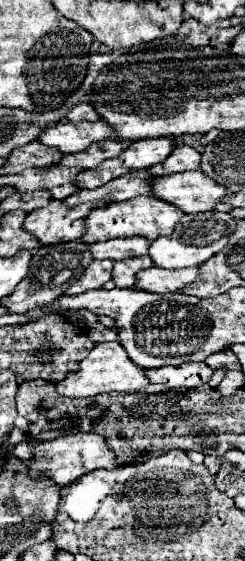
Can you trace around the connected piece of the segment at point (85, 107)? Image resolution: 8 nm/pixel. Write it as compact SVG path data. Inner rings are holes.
M78 103L78 105L74 105L66 113L66 119L72 121L72 123L78 123L78 121L98 121L100 115L94 111L94 107L90 103Z

